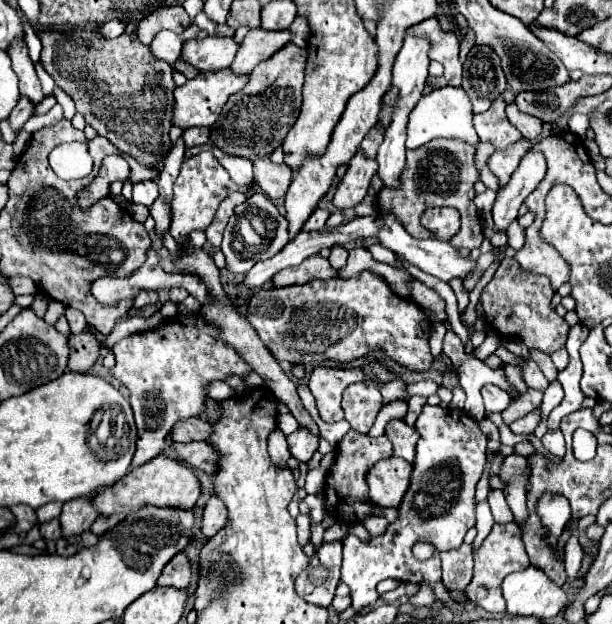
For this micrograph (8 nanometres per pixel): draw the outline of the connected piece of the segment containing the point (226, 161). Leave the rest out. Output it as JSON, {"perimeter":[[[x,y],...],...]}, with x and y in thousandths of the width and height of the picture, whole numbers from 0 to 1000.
{"perimeter":[[[343,234],[343,240],[346,247],[353,247],[353,256],[359,256],[363,269],[369,269],[369,276],[386,295],[412,292],[412,260],[408,256],[399,256],[392,250],[373,250],[369,244],[359,244],[359,237],[350,237],[350,234]]]}

